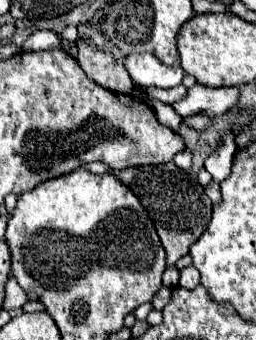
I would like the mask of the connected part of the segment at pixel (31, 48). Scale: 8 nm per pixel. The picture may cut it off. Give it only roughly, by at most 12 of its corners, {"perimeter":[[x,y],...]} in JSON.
{"perimeter":[[52,30],[37,31],[26,52],[63,49],[61,37]]}

